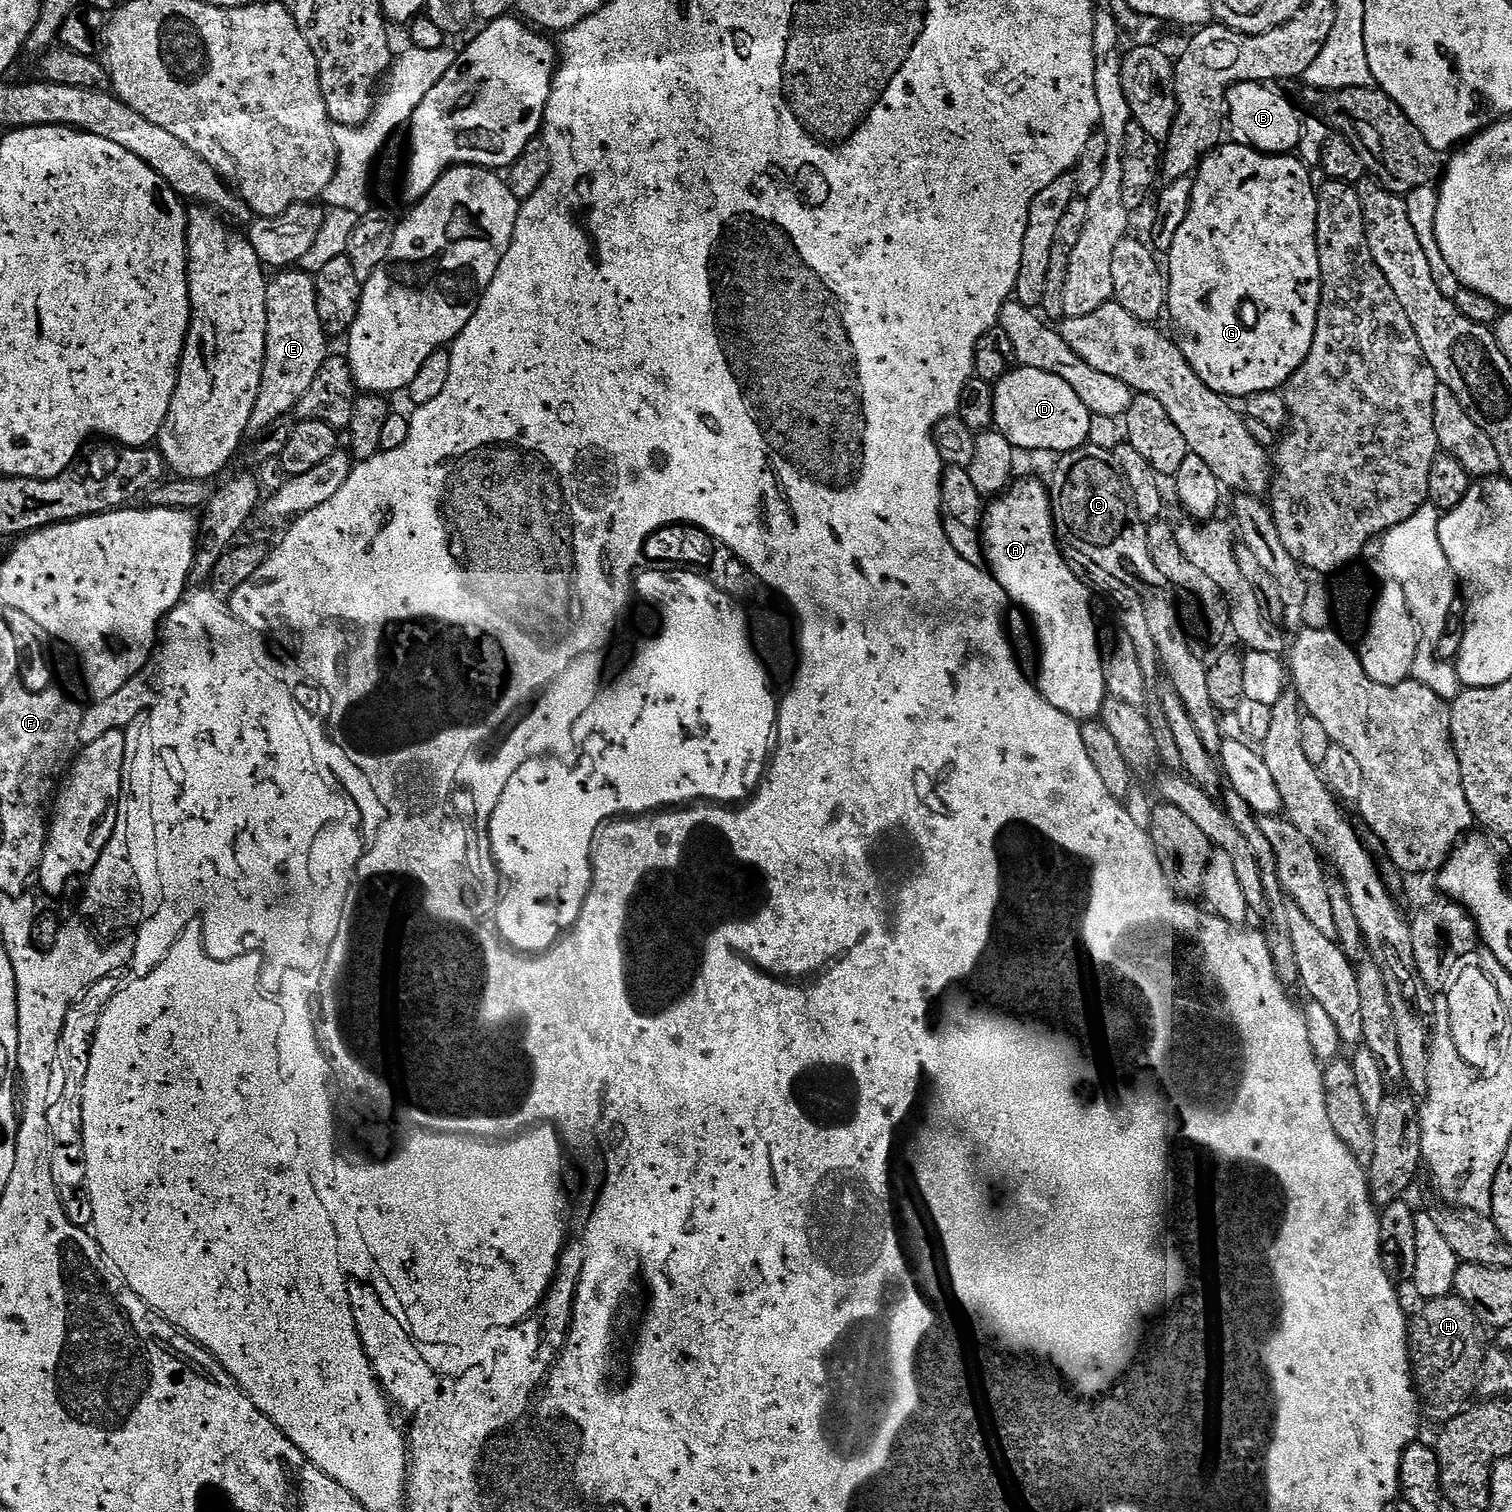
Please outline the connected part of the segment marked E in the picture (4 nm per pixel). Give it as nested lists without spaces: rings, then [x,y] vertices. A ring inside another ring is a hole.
[[[280,270],[275,275],[268,280],[266,350],[262,382],[258,386],[258,398],[248,423],[248,432],[252,434],[262,431],[270,426],[270,422],[289,415],[295,409],[296,403],[302,394],[306,394],[306,390],[310,390],[310,382],[314,382],[318,370],[330,355],[330,340],[318,318],[315,279],[303,270]]]

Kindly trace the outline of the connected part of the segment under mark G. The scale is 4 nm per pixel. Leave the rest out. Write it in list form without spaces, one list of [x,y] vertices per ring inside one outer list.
[[[1224,142],[1213,148],[1199,161],[1191,177],[1192,199],[1189,202],[1189,212],[1182,224],[1178,226],[1177,233],[1174,234],[1172,249],[1166,255],[1168,286],[1166,316],[1172,319],[1172,324],[1176,327],[1174,343],[1180,348],[1180,353],[1184,355],[1186,362],[1192,364],[1193,370],[1200,374],[1209,388],[1217,390],[1240,388],[1241,397],[1244,398],[1256,392],[1275,392],[1287,384],[1288,379],[1295,374],[1298,366],[1302,366],[1302,362],[1310,354],[1320,305],[1320,263],[1316,249],[1316,194],[1314,183],[1312,184],[1311,178],[1308,177],[1303,162],[1295,160],[1294,157],[1295,155],[1292,154],[1256,152],[1241,144]]]

